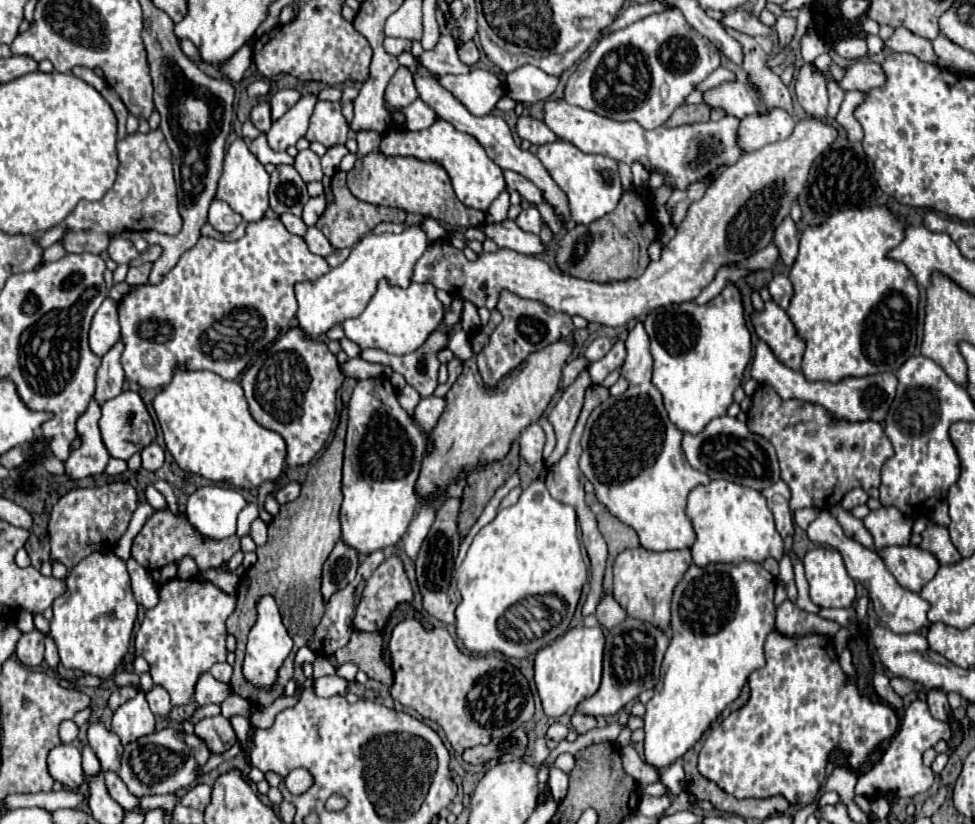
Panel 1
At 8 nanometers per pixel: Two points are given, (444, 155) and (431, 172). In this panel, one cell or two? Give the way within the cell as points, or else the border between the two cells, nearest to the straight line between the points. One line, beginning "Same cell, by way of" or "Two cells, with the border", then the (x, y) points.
Two cells, with the border (379, 151), (386, 156), (412, 157), (424, 162), (440, 164), (448, 173), (458, 200), (464, 206), (468, 206), (468, 208), (475, 208), (486, 213)

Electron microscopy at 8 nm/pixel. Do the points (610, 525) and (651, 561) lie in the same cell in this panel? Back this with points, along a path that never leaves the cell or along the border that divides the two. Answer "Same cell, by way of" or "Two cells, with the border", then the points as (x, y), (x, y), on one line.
Two cells, with the border (613, 595), (613, 565), (616, 561), (616, 558), (618, 557), (618, 554), (621, 554), (624, 550), (639, 548), (640, 546)

